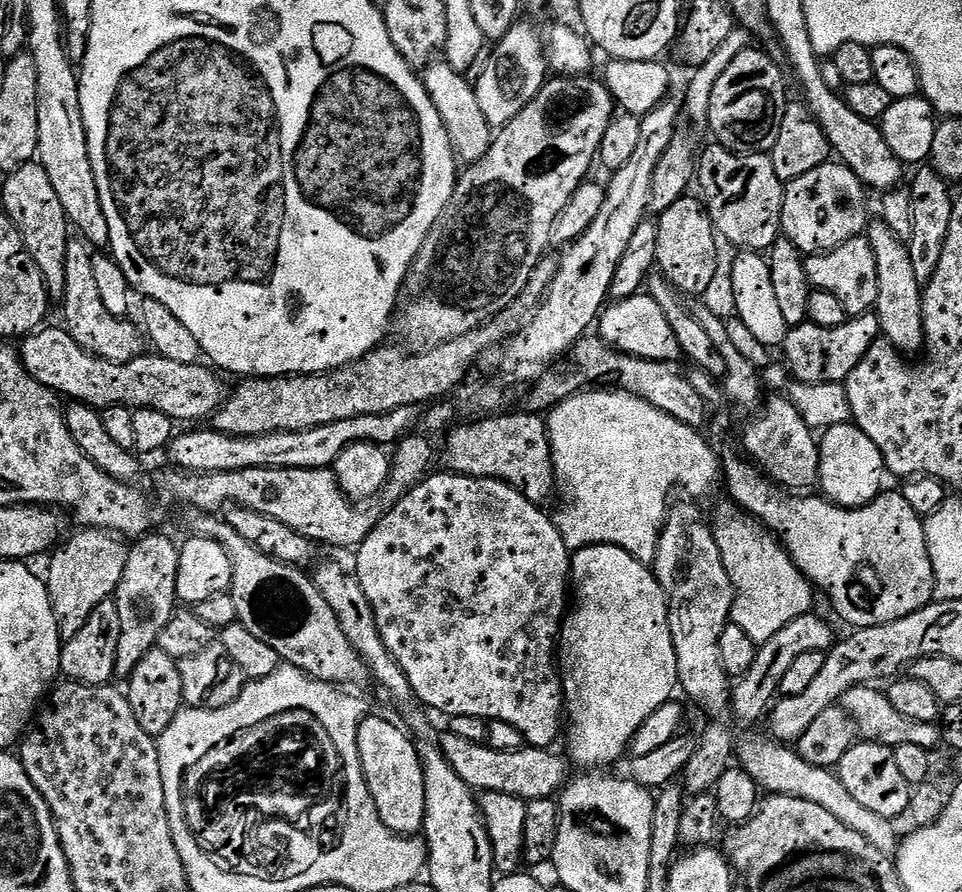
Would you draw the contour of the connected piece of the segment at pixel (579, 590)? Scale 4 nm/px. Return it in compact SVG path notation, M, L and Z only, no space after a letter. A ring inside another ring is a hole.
M595 544L589 548L577 548L571 557L570 584L575 599L577 596L580 601L576 609L574 604L565 615L558 641L558 667L564 681L566 705L566 756L573 765L612 764L615 760L625 759L642 722L646 722L658 706L673 699L677 691L676 655L668 625L668 599L656 580L655 571L618 546Z

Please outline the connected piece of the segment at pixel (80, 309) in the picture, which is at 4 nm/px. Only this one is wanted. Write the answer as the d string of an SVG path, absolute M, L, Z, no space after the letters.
M72 238L66 250L66 286L64 287L63 327L67 328L74 342L82 346L91 356L109 360L115 364L125 364L145 355L146 336L139 327L131 324L131 319L115 316L102 306L102 298L98 298L98 285L94 283L93 253L83 239Z

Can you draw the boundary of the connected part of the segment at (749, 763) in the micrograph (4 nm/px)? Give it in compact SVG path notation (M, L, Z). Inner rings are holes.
M765 733L762 734L748 734L741 741L739 739L736 744L736 758L739 767L750 774L765 793L815 802L830 811L844 825L857 830L884 855L896 854L900 838L899 835L896 836L893 821L882 818L855 801L846 786L842 785L839 775L831 769L810 765L795 749L777 742Z

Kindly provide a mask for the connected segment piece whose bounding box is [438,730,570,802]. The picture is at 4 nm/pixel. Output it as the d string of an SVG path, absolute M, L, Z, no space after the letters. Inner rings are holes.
M451 730L445 731L445 736L438 740L438 747L442 750L446 762L454 766L454 774L458 774L458 778L462 778L462 782L466 782L466 786L477 793L510 794L525 802L547 800L563 789L570 776L565 757L555 756L555 751L546 748L525 746L513 752L494 750L489 748L487 743L466 742L466 738L458 738L458 734Z

